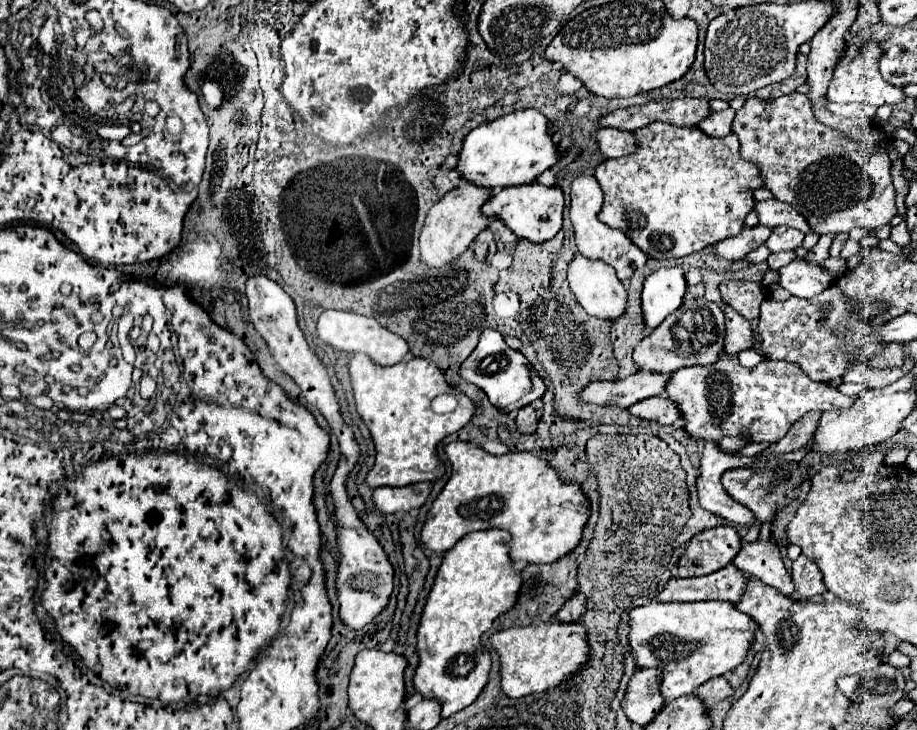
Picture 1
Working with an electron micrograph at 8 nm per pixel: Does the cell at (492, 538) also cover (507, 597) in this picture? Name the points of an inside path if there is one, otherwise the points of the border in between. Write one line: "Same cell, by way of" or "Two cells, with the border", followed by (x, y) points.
Same cell, by way of (486, 572), (488, 584), (488, 592)

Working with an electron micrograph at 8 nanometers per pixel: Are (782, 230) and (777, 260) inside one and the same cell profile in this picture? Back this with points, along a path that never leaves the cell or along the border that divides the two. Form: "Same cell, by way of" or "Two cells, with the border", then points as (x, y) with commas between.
Two cells, with the border (772, 252), (795, 252)

